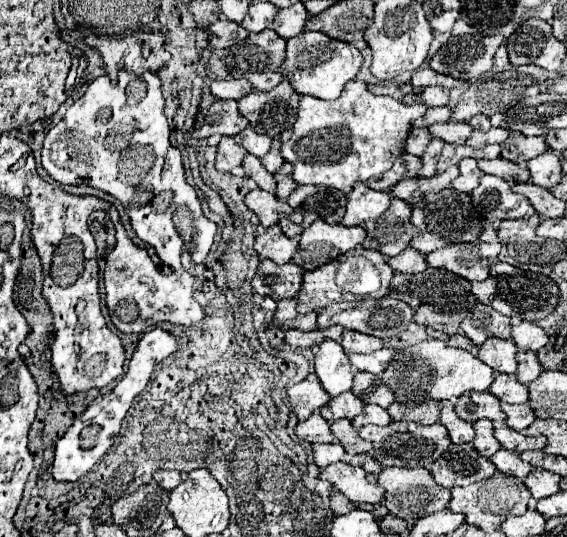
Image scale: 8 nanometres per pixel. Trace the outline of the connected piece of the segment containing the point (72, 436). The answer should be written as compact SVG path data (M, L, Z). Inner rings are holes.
M152 328L148 332L144 332L142 340L138 342L128 372L122 376L122 380L104 396L100 396L100 408L98 412L90 418L90 420L74 420L72 426L68 428L68 432L58 440L56 444L56 458L52 464L52 476L56 480L66 480L66 482L76 482L80 476L84 476L106 452L108 448L114 444L118 432L120 432L120 424L132 404L132 400L146 388L146 384L150 382L150 376L156 368L156 364L160 364L166 356L170 356L172 352L176 352L178 348L178 338L174 334L170 334L168 330L162 328Z

